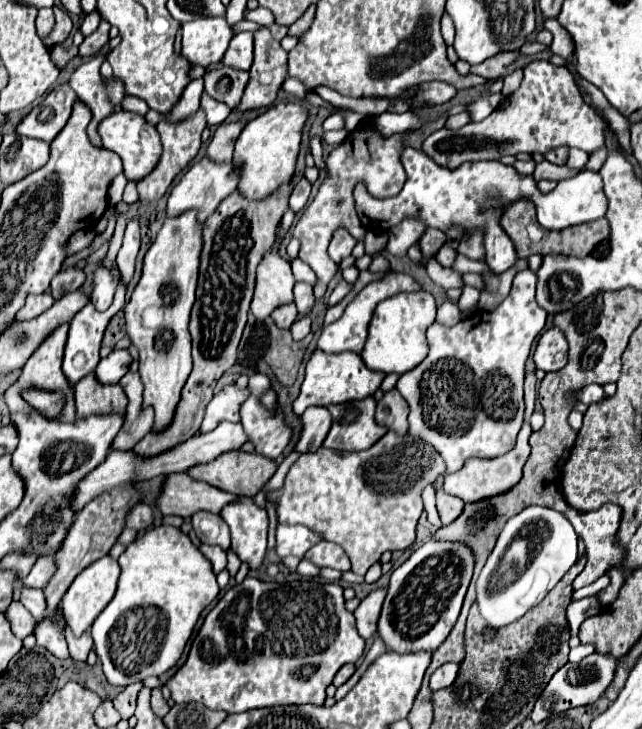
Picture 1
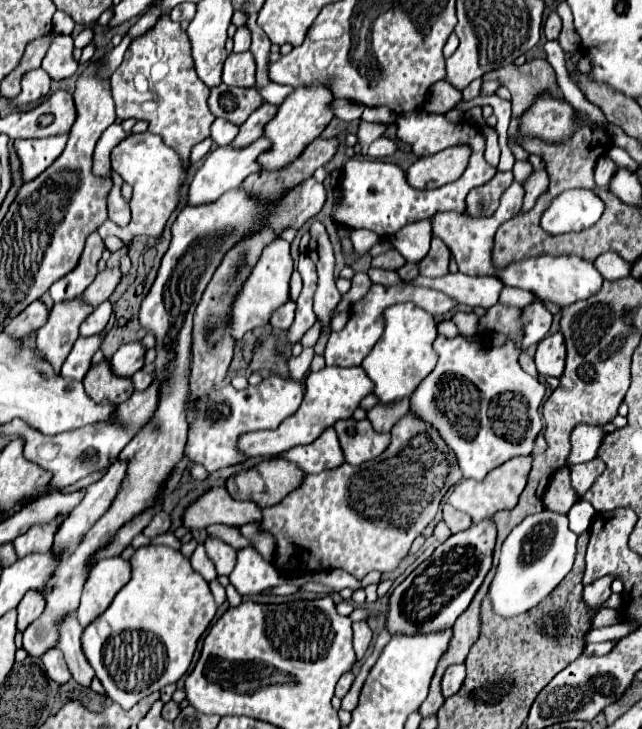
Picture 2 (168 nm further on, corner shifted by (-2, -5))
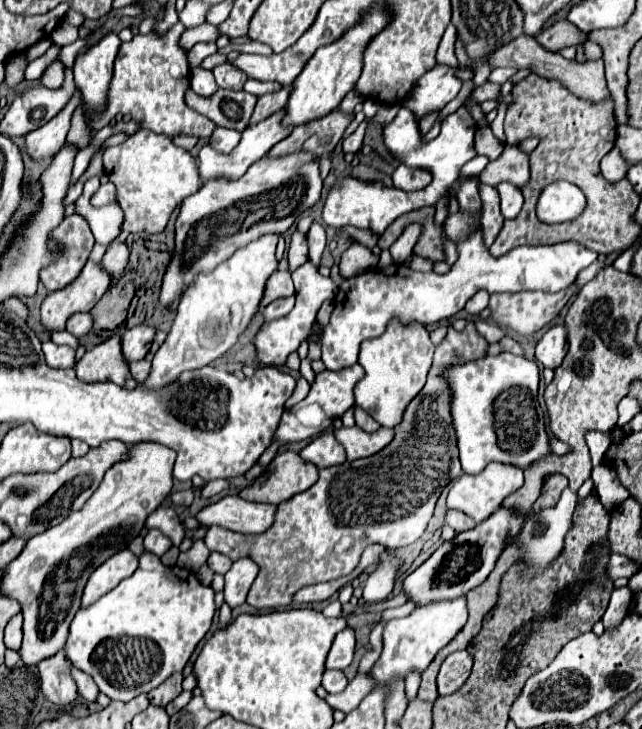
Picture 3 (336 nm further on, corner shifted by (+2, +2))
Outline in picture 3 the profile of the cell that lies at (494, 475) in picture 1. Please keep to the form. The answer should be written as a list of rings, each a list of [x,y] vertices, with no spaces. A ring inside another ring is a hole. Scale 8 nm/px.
[[[490,463],[482,473],[478,475],[462,475],[460,479],[456,479],[450,487],[448,493],[448,507],[450,509],[458,509],[466,515],[470,515],[476,523],[484,521],[488,515],[492,515],[492,511],[496,511],[500,507],[500,503],[514,491],[518,491],[524,483],[524,471],[516,465],[508,465],[508,463]]]

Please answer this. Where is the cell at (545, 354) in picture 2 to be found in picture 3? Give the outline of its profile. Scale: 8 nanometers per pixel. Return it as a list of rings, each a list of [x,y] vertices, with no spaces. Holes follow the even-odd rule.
[[[554,325],[544,333],[536,345],[536,361],[548,369],[560,367],[566,355],[566,329],[564,325]]]

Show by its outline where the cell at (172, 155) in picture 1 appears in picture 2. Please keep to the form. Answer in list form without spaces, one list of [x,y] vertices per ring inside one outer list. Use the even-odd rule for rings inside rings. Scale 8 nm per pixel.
[[[168,16],[160,18],[152,30],[134,38],[122,64],[114,70],[110,84],[118,118],[146,120],[148,132],[162,136],[164,144],[174,148],[188,166],[192,146],[210,136],[210,124],[216,118],[206,104],[210,90],[196,76],[186,30]]]

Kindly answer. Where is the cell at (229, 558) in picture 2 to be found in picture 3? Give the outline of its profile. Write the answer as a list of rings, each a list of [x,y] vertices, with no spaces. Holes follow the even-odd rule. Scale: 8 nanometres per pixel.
[[[212,551],[210,557],[208,557],[208,567],[214,571],[214,573],[226,573],[232,565],[232,559],[218,553],[218,551]]]

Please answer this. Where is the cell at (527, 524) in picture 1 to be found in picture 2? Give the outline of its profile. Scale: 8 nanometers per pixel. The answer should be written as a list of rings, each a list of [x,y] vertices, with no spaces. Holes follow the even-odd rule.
[[[542,510],[526,516],[504,540],[496,578],[490,586],[492,608],[500,616],[516,616],[540,604],[572,570],[576,554],[576,534],[568,528],[564,514]]]

